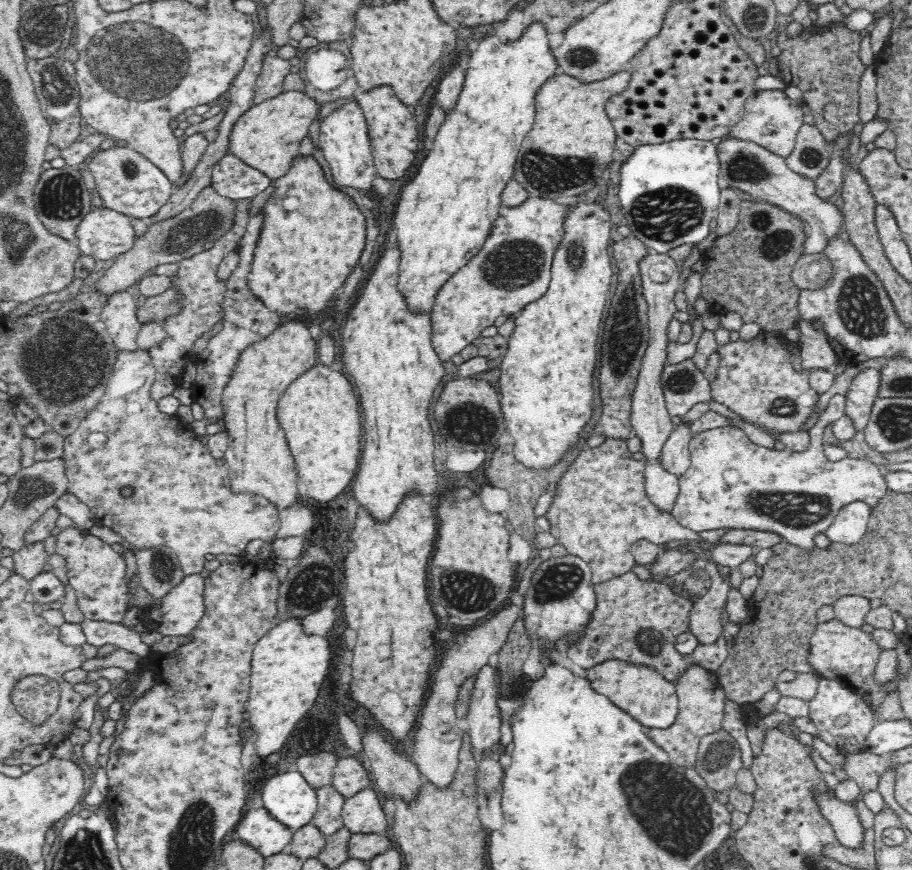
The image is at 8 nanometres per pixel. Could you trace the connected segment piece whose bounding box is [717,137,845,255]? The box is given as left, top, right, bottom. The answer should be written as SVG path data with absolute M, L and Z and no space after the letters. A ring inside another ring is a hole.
M740 138L722 139L717 141L719 165L721 174L718 182L722 189L743 190L755 199L770 202L780 206L785 212L791 212L803 219L810 229L804 242L804 254L822 253L824 248L830 246L832 240L845 235L845 219L840 208L830 202L828 197L820 197L816 189L816 179L802 175L794 169L790 169L786 159L756 142L741 140Z

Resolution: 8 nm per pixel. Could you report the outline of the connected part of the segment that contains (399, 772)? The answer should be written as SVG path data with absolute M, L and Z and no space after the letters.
M370 730L362 738L362 743L363 753L366 754L366 758L370 762L370 772L372 772L372 780L376 784L378 795L383 799L388 798L388 800L401 798L407 806L410 806L418 798L424 782L424 778L413 763L411 755L397 752L390 742L386 742L385 738L378 734L378 730Z

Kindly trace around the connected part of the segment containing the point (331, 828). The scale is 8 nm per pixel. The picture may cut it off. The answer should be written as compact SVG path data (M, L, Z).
M330 784L319 788L317 794L317 811L312 819L320 834L330 838L344 828L342 809L345 798Z

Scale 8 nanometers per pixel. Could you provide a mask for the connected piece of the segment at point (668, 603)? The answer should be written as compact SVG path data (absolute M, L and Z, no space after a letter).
M634 572L624 573L596 585L595 594L596 610L592 612L589 626L582 638L567 650L567 655L585 669L606 659L618 659L651 667L666 680L676 683L690 666L716 674L728 656L729 645L722 636L712 644L699 642L692 654L680 654L673 649L676 637L691 632L689 617L694 602L678 596L660 577L640 580Z

